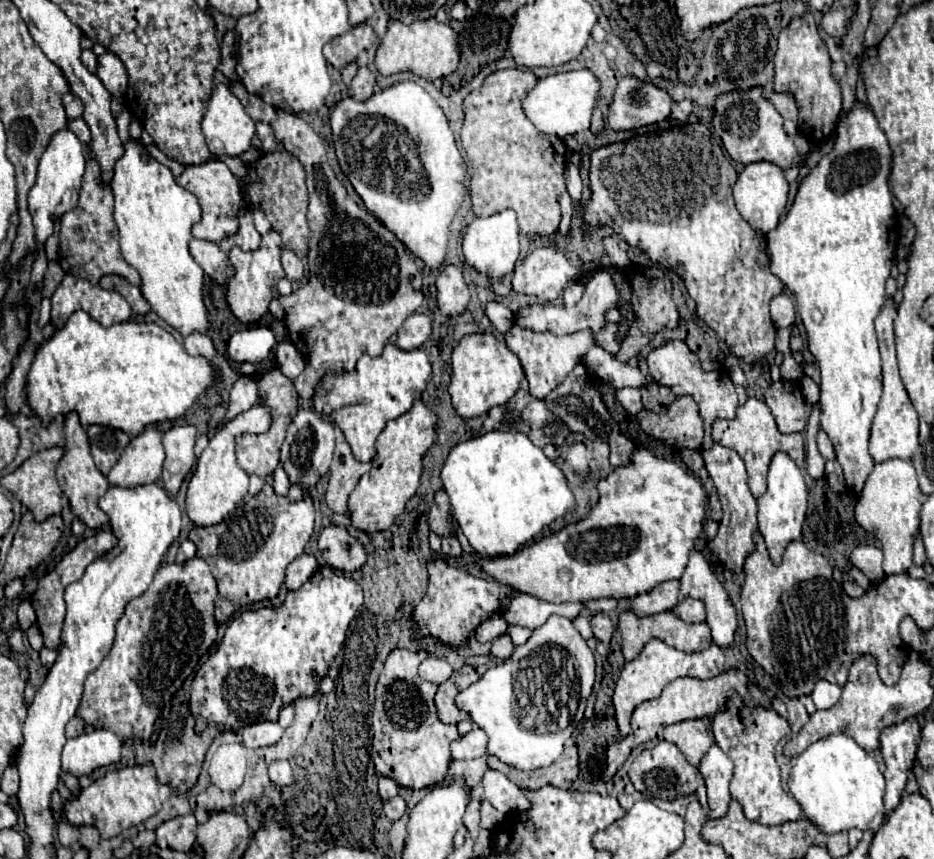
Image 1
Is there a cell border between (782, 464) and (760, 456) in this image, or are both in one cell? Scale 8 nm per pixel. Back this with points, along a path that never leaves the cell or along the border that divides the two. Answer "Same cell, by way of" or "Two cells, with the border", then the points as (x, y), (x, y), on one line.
Two cells, with the border (756, 499), (760, 498), (766, 492), (766, 479), (768, 476), (768, 467), (770, 466), (773, 456), (778, 451), (786, 452), (800, 467), (804, 468)

